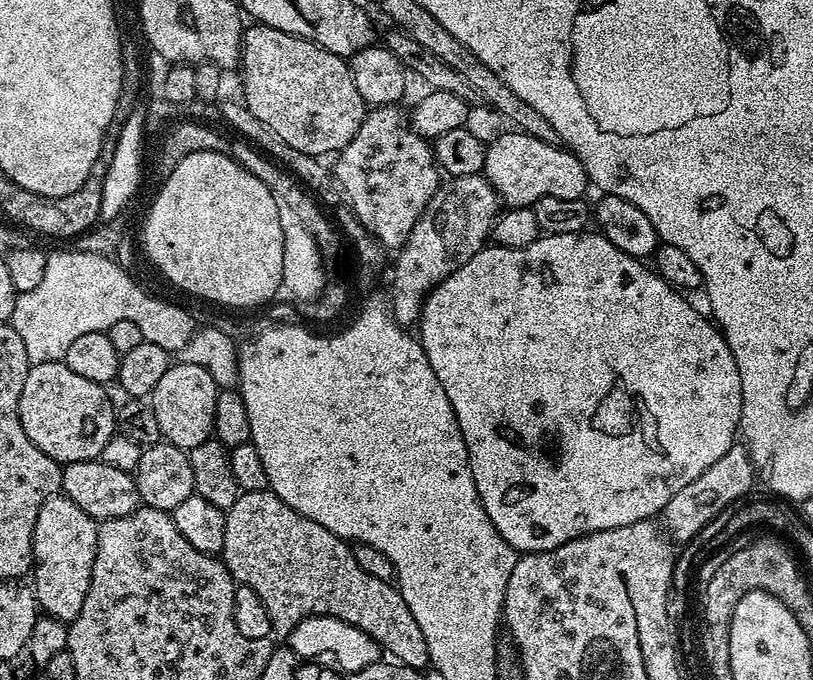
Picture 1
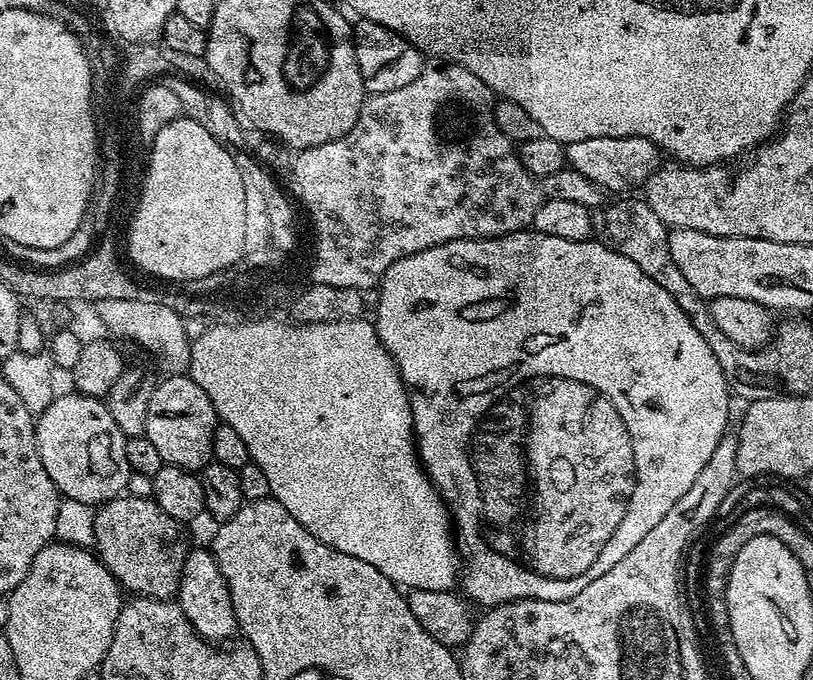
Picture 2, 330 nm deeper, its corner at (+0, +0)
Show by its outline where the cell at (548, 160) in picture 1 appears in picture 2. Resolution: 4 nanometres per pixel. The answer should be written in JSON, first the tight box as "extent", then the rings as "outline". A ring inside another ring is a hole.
{"extent":[564,136,662,194],"outline":[[[609,136],[582,138],[582,142],[570,142],[564,150],[564,159],[567,167],[573,168],[578,174],[582,174],[582,178],[594,182],[608,194],[612,194],[612,192],[628,194],[631,193],[628,192],[631,188],[639,189],[646,182],[646,178],[650,178],[650,174],[660,171],[662,167],[660,156],[662,157],[662,149],[654,142],[650,142],[646,138],[638,138],[637,136],[631,136],[630,138],[610,138]]]}

